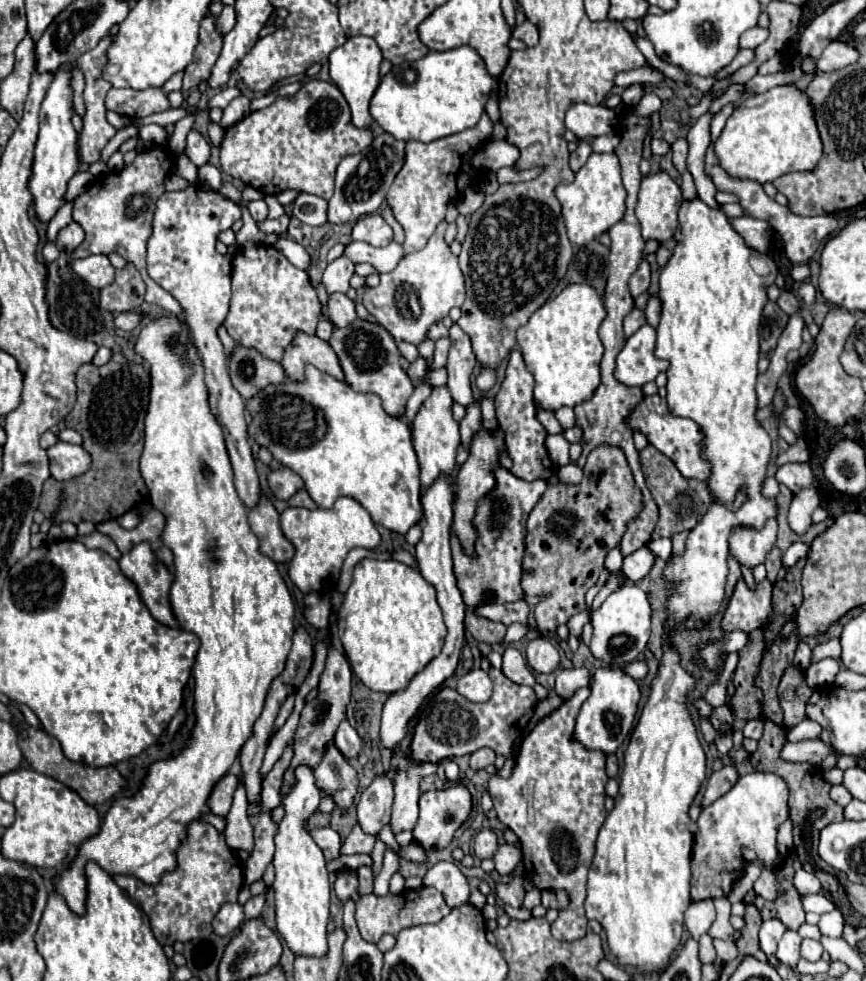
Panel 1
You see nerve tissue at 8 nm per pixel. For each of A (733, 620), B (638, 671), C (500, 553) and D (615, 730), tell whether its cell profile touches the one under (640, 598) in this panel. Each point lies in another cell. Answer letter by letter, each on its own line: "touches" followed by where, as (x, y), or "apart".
A: apart
B: touches (630, 662)
C: apart
D: touches (612, 667)

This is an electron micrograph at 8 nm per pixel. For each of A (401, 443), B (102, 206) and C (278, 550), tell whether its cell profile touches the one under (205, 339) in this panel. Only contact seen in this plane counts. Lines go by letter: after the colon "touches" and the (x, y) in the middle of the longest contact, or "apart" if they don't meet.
A: touches (246, 423)
B: touches (145, 261)
C: touches (257, 504)

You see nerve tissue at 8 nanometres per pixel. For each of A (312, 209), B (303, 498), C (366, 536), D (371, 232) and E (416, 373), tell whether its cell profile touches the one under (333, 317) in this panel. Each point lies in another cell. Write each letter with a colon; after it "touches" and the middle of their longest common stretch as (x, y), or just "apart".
A: apart
B: apart
C: apart
D: apart
E: apart

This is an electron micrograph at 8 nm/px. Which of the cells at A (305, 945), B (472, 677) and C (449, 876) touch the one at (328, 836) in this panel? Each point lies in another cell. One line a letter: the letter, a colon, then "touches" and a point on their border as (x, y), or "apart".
A: touches (317, 845)
B: apart
C: apart

